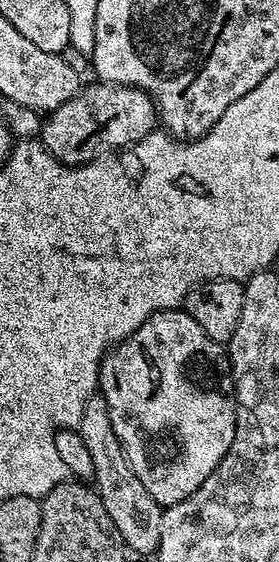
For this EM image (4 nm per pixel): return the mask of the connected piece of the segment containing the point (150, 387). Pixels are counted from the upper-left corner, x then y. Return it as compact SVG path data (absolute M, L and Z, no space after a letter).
M184 309L157 311L124 341L122 348L111 347L105 358L111 362L118 356L118 375L122 380L116 387L109 368L103 365L98 375L100 394L108 401L112 429L116 429L116 437L120 437L120 445L136 477L140 477L144 489L152 493L156 502L161 503L163 508L171 507L196 493L196 489L208 481L210 474L229 453L236 437L238 412L234 402L230 356L227 348L212 341L212 337L208 337Z

